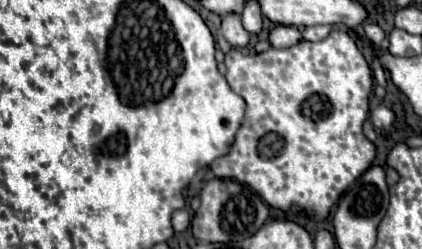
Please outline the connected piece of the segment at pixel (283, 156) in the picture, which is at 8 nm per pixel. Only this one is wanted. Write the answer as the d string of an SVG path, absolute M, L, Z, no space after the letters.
M333 30L319 42L301 40L291 48L269 48L253 56L241 54L233 48L225 54L225 66L227 84L245 100L245 116L231 150L211 162L213 174L217 178L229 178L251 186L273 208L283 212L305 210L309 216L323 220L341 192L375 160L375 146L361 130L369 112L373 72L355 40L345 30Z

